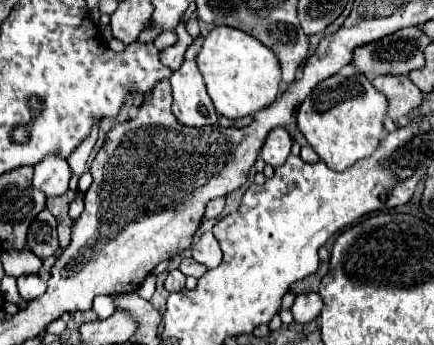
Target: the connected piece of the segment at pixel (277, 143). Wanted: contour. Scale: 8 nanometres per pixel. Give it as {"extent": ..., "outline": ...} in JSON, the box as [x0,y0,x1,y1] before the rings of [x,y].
{"extent":[261,127,293,167],"outline":[[[275,127],[273,131],[269,131],[267,139],[265,139],[265,145],[261,149],[261,157],[267,165],[271,167],[279,167],[285,163],[285,159],[289,157],[291,153],[291,145],[293,145],[293,139],[291,135],[285,131],[285,127]]]}

